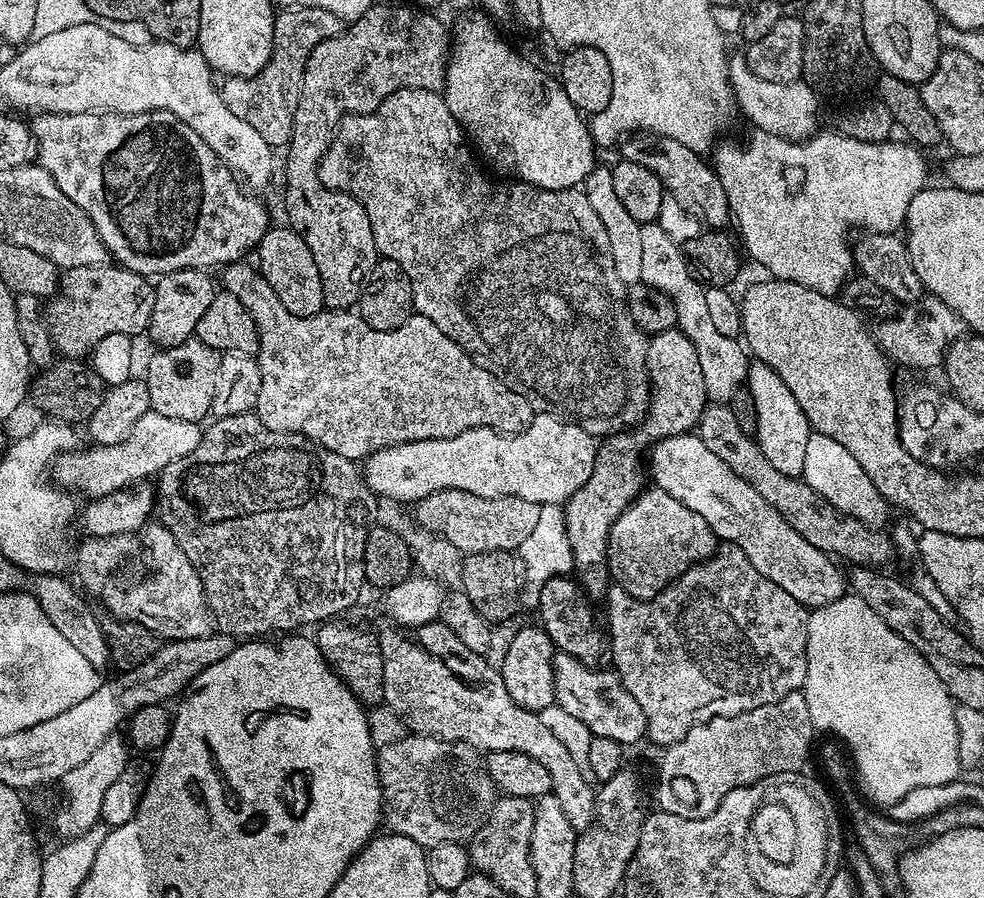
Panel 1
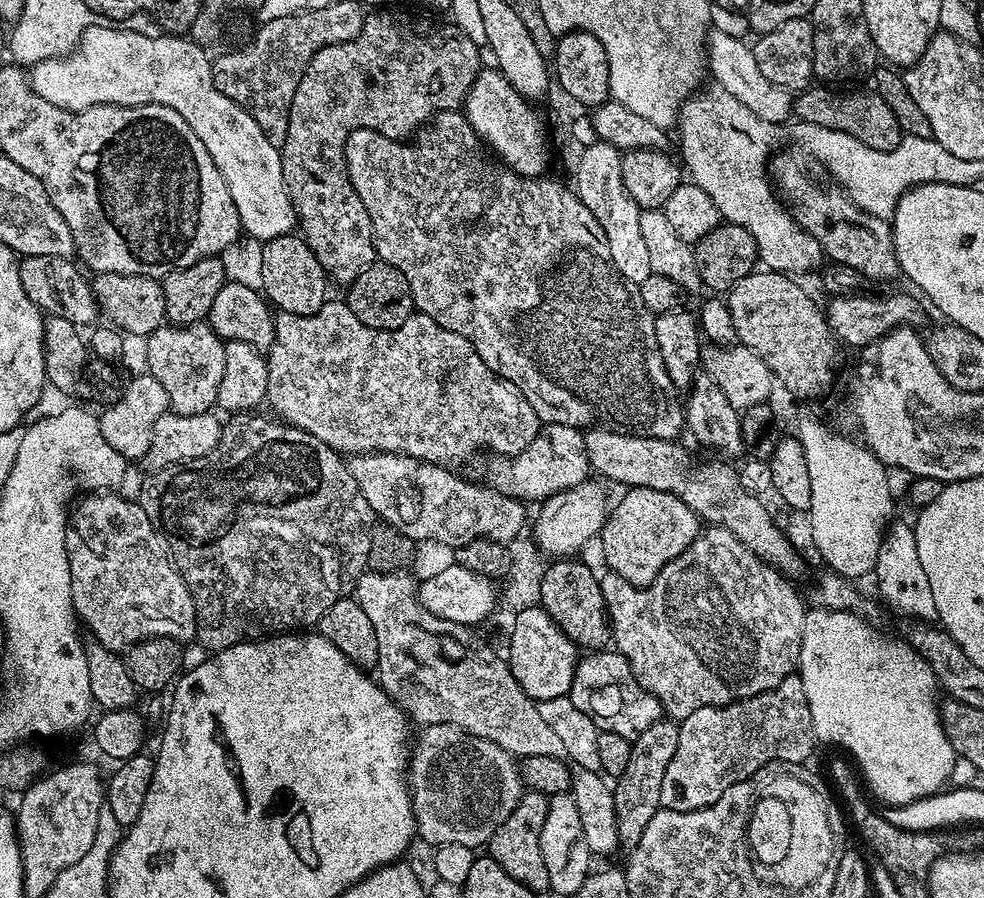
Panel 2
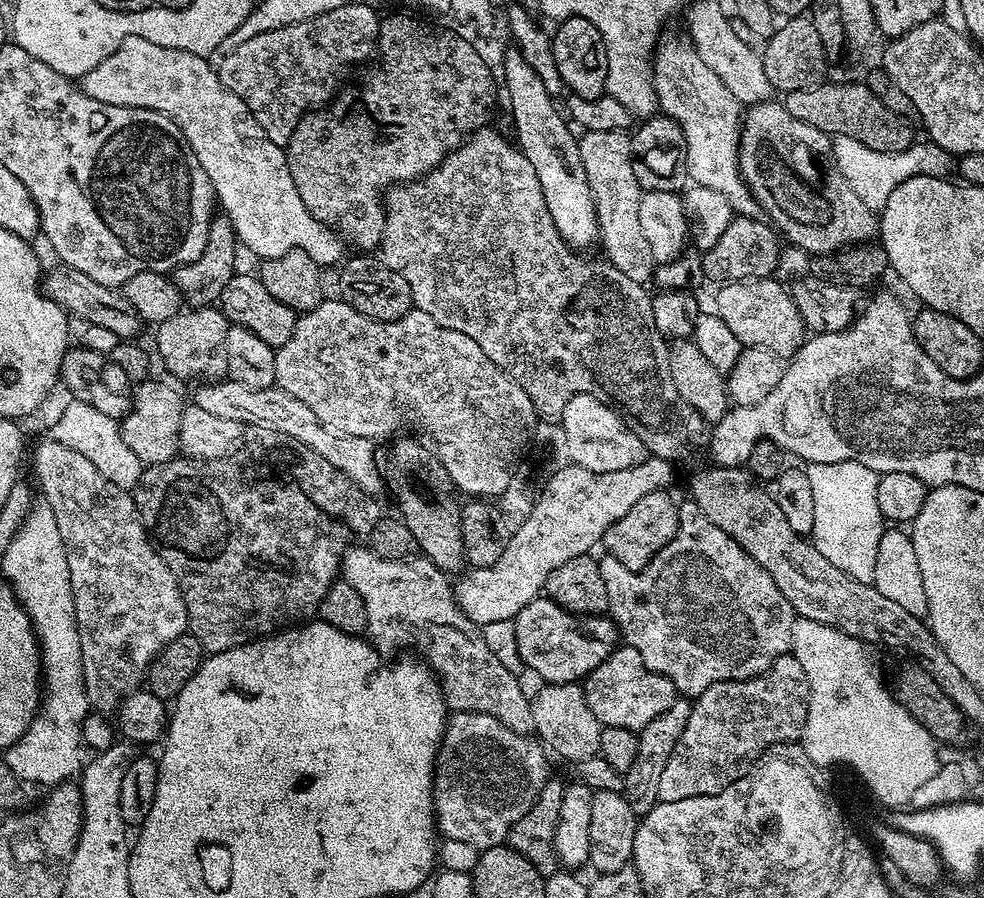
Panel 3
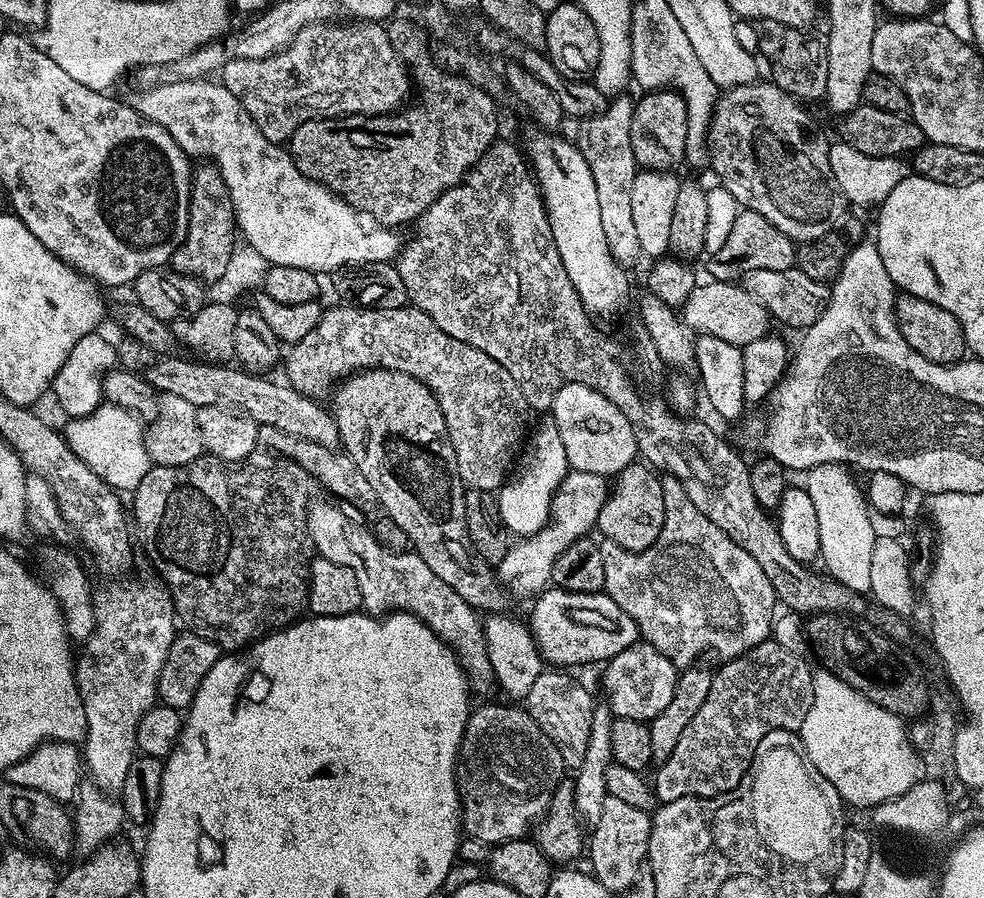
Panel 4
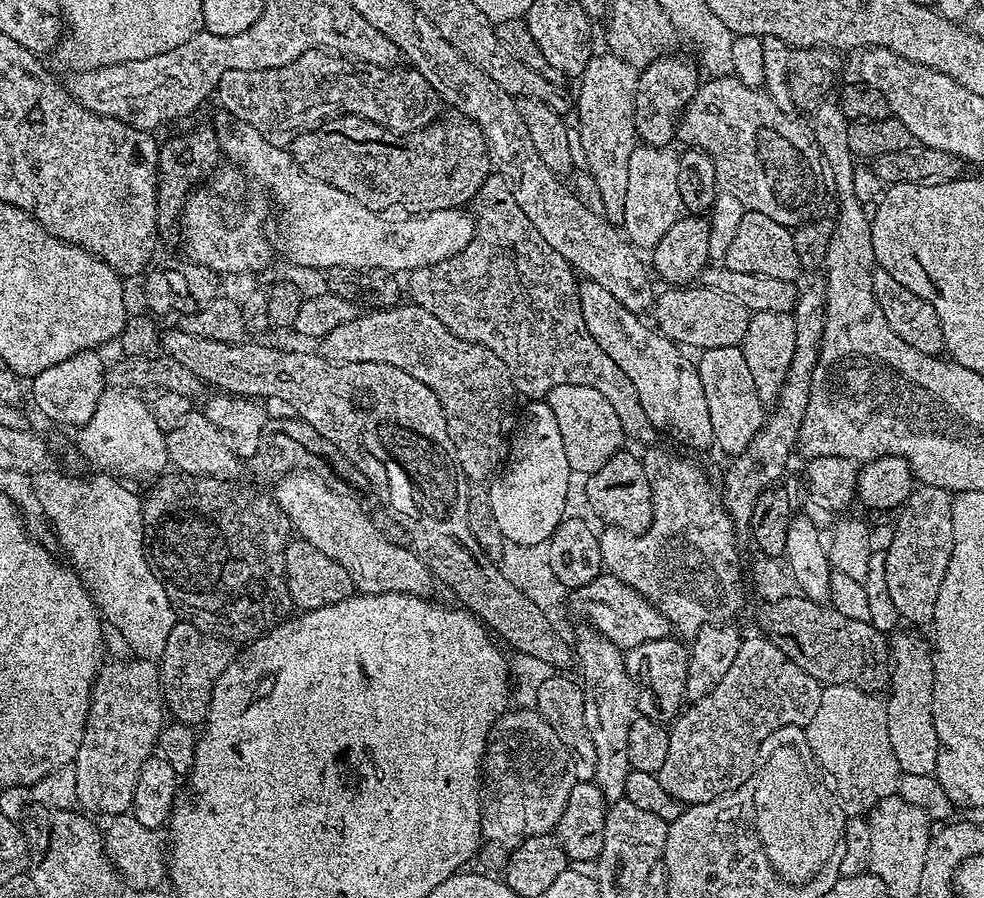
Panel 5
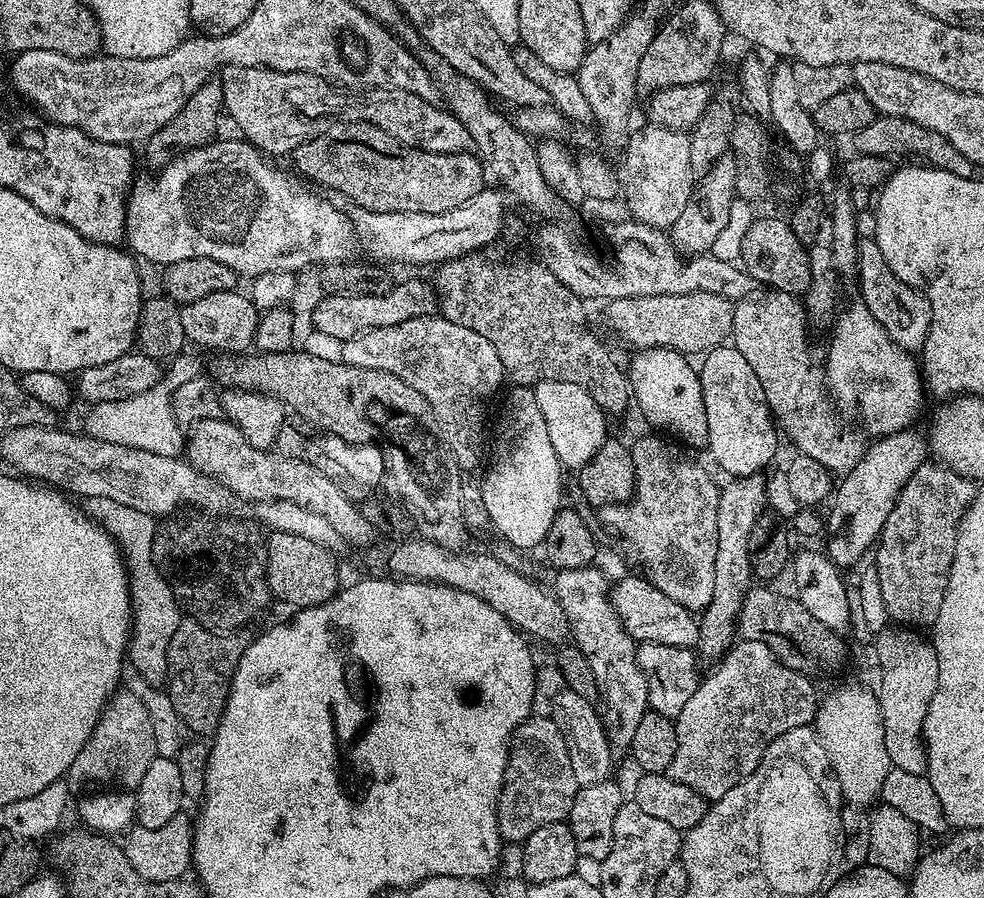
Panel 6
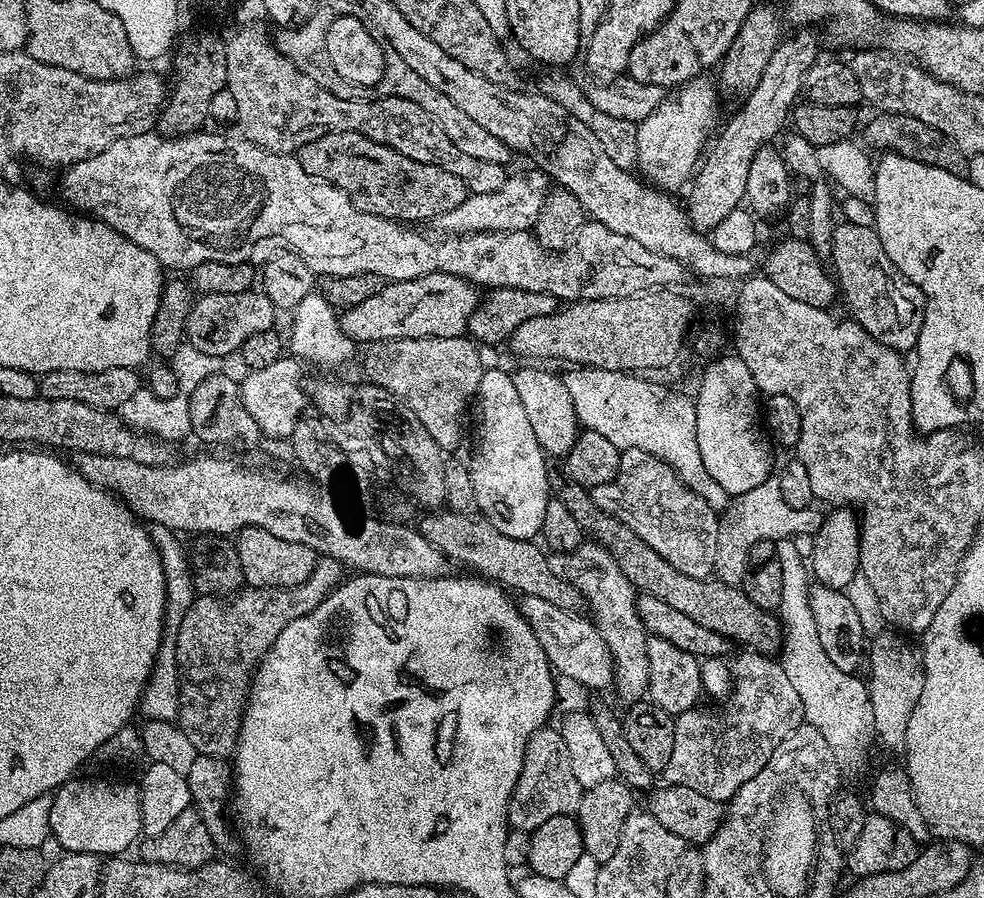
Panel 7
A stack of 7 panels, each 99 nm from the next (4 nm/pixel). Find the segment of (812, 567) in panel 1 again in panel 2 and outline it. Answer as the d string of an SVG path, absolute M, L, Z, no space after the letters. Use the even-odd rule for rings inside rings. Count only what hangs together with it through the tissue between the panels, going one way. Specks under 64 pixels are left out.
M596 426L585 431L584 445L589 469L597 477L605 476L600 477L605 481L617 480L628 488L673 492L682 498L682 502L686 502L686 506L690 506L690 510L696 512L701 521L730 530L738 542L745 544L759 560L765 560L777 572L783 572L789 578L796 578L799 574L800 556L795 546L784 537L778 525L772 524L767 506L740 485L739 474L728 465L731 463L700 464L697 468L691 468L692 460L680 442L629 436L626 432L617 432L607 426Z

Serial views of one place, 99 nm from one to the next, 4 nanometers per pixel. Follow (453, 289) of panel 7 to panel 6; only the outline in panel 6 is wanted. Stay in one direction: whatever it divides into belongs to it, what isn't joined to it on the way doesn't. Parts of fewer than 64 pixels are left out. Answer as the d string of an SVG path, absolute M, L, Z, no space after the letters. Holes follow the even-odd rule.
M404 280L393 283L386 294L373 296L329 296L319 297L316 309L312 312L312 328L317 333L329 335L341 342L349 340L354 334L365 332L378 326L396 326L410 318L431 316L437 311L438 301L433 285L424 280Z

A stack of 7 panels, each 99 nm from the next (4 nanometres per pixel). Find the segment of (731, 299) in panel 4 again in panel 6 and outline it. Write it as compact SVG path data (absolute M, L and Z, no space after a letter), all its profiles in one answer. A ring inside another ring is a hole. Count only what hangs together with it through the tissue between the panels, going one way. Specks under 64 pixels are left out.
M695 292L694 294L654 294L653 296L631 296L613 300L607 305L608 324L616 331L616 336L632 350L641 348L672 348L685 354L703 354L710 348L723 345L729 339L732 330L733 301L718 294Z

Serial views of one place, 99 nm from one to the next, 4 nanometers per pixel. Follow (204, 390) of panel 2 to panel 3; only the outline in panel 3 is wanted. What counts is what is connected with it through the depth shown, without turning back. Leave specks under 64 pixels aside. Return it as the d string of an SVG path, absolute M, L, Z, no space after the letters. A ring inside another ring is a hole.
M205 306L203 308L193 308L189 307L187 310L181 310L178 314L174 314L174 318L166 318L166 322L155 325L154 332L156 332L156 352L155 355L158 357L160 355L160 360L164 363L164 368L172 376L177 376L180 380L192 380L195 376L201 376L201 381L204 382L219 382L228 374L228 367L226 366L226 334L228 333L230 325L226 317L224 317L223 312L220 311L219 307L216 306Z

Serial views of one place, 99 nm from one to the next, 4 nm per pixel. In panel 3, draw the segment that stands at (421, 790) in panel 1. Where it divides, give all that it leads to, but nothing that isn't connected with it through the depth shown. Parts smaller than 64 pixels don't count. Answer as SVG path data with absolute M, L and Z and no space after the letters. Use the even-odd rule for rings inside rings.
M452 712L444 726L444 737L436 752L436 772L432 776L432 809L436 811L437 833L445 840L470 842L470 846L481 850L505 843L514 822L534 806L538 794L542 794L542 786L550 779L547 755L531 735L502 726L490 714Z

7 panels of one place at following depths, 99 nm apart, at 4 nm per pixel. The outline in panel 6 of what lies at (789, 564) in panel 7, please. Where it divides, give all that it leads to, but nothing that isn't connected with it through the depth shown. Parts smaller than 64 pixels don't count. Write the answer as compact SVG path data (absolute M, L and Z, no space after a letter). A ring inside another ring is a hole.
M851 686L852 688L840 688L832 692L828 697L819 701L816 709L814 727L822 746L826 746L826 754L832 763L832 773L840 783L840 794L843 803L848 806L867 809L868 804L877 803L883 790L883 782L886 781L887 772L893 768L890 755L886 752L885 739L883 737L882 716L879 710L877 695L867 686Z

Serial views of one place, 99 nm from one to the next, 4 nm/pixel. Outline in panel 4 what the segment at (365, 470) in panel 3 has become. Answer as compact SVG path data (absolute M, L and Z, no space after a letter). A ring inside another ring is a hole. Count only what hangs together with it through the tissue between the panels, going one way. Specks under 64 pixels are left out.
M169 354L158 358L146 369L146 378L161 394L178 394L186 398L195 408L218 406L239 416L249 416L255 424L266 428L277 428L300 440L318 442L327 448L340 444L340 435L332 415L313 397L305 396L287 382L275 384L264 374L253 374L239 366L221 366L203 362L198 358L183 360L180 354Z

